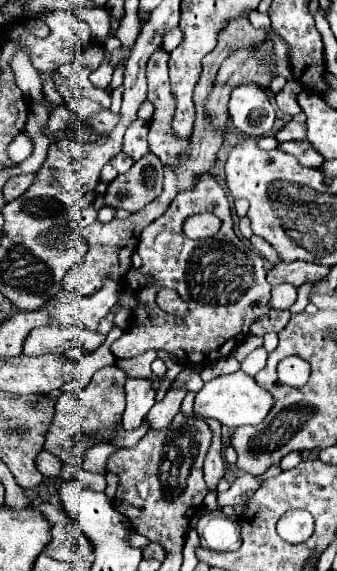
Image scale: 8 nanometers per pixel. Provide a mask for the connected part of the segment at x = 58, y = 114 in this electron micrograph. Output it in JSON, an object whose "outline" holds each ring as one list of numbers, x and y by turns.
{"outline":[[65,103,59,105,59,107,55,107,55,109,51,111,51,115,49,115,47,129,49,129,51,133,55,133,55,131,59,131,59,129,65,129,69,117,71,117,71,111,69,111,69,107,67,107]]}

